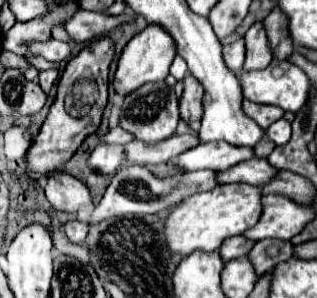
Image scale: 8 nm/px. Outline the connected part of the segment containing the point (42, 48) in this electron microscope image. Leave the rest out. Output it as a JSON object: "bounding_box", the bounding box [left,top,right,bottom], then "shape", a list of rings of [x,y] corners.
{"bounding_box":[26,39,72,63],"shape":[[[50,39],[46,43],[32,43],[26,57],[30,55],[42,55],[44,59],[52,61],[52,63],[60,63],[64,59],[68,59],[72,53],[72,47],[68,43],[62,43],[62,41],[56,41],[56,39]]]}

